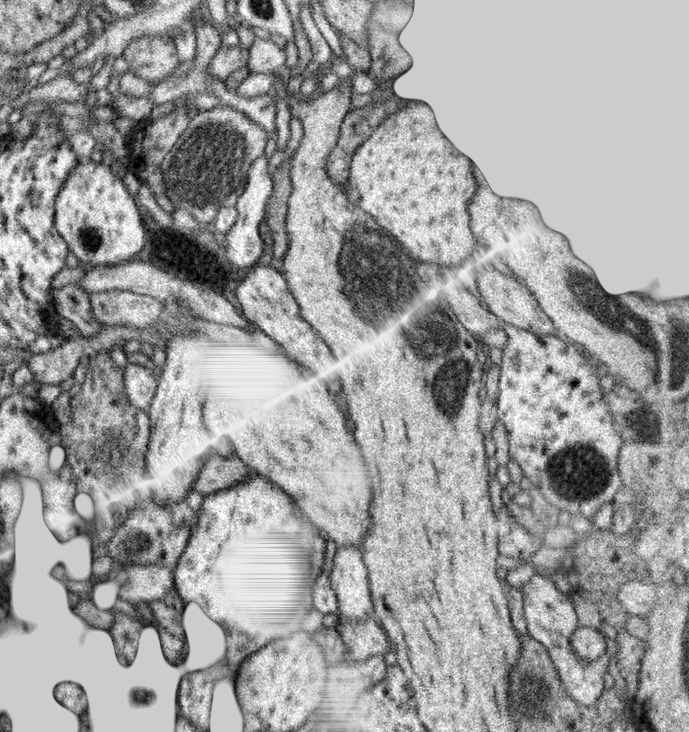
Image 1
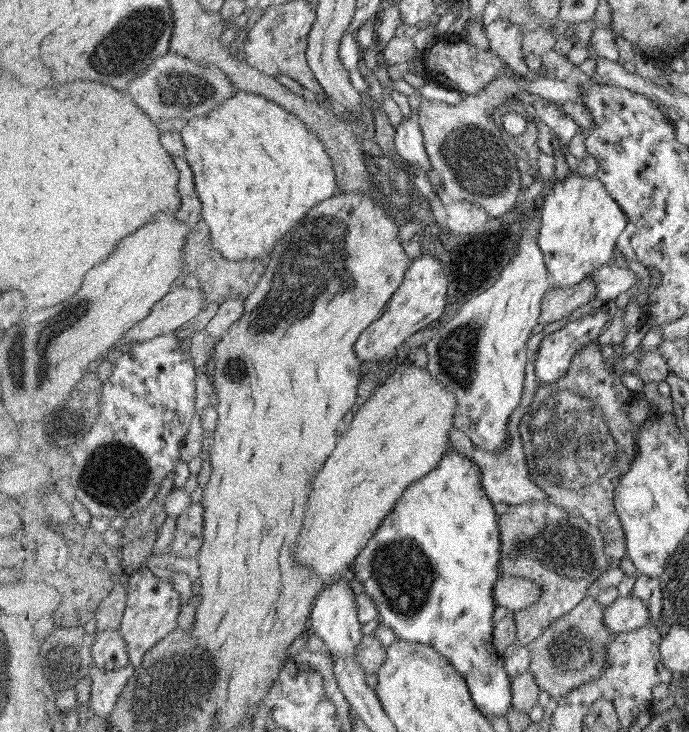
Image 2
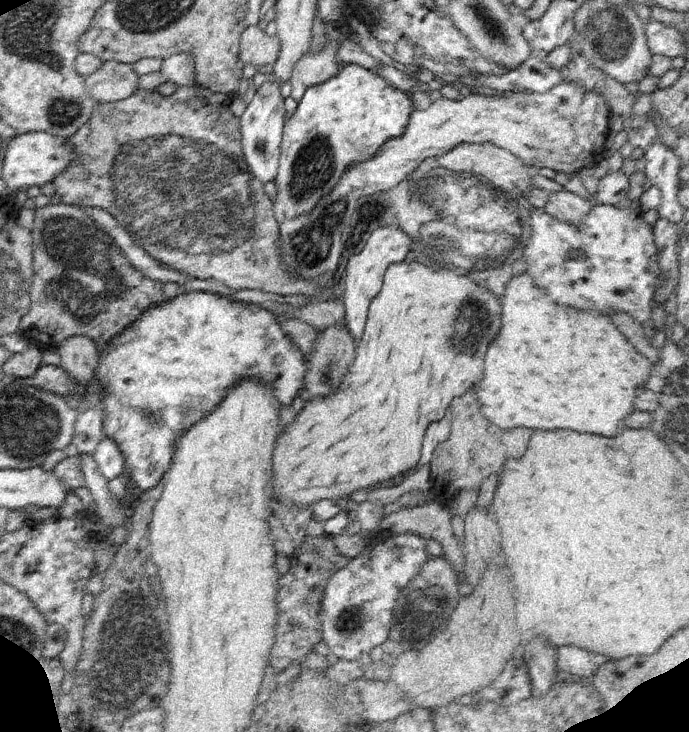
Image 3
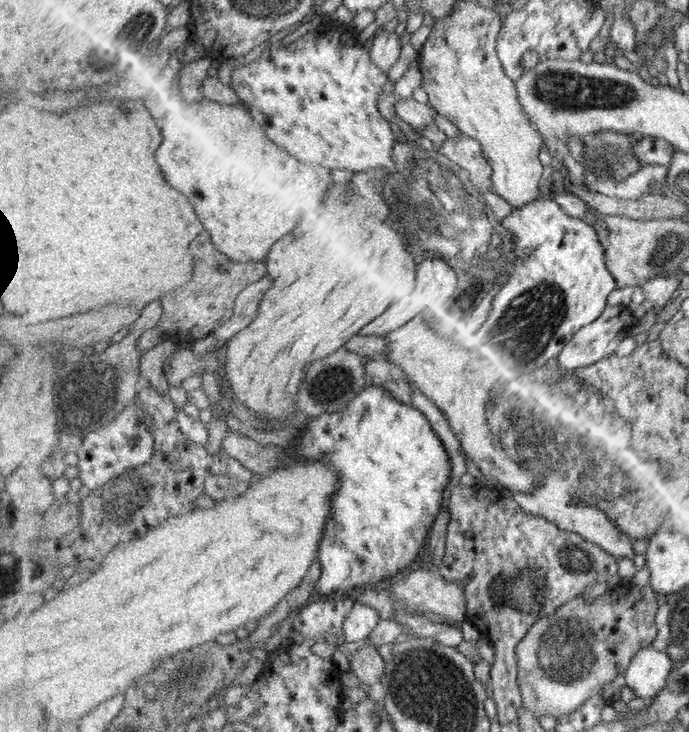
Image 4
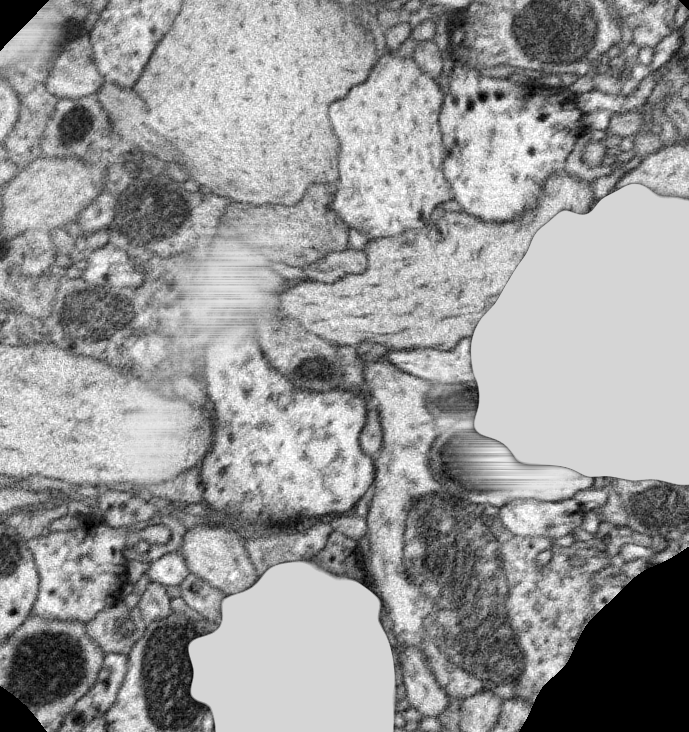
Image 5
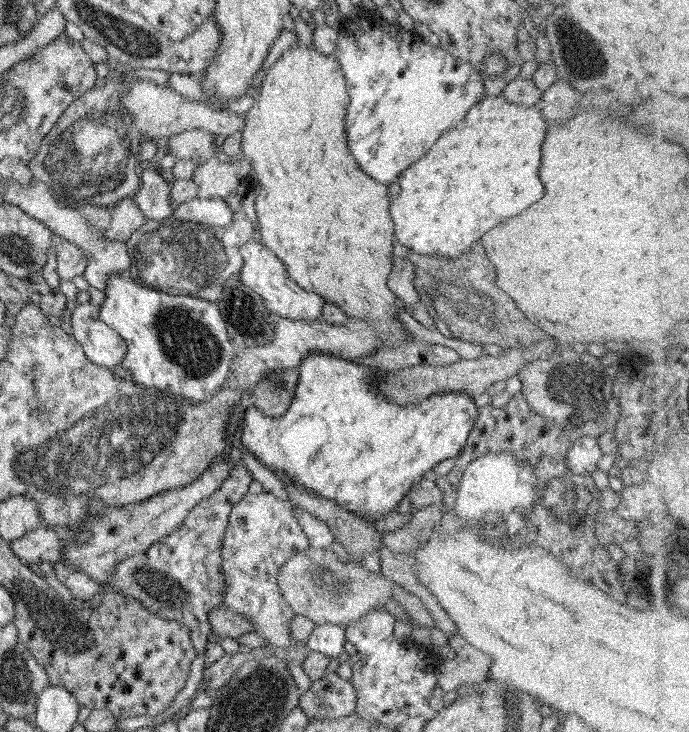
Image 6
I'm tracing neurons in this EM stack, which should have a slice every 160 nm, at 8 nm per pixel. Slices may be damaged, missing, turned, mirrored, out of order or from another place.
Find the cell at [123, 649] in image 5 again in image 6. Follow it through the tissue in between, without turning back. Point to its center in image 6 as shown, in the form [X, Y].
[330, 697]

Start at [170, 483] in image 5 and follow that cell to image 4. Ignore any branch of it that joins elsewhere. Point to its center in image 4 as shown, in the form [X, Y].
[298, 597]

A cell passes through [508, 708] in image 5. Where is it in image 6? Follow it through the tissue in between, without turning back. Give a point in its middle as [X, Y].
[135, 663]

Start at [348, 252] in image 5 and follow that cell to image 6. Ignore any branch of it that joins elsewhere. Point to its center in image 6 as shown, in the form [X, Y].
[401, 280]

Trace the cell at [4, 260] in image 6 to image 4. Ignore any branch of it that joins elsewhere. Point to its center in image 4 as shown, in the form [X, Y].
[635, 251]

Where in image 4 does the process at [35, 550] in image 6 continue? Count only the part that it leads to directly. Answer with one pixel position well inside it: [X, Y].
[594, 526]

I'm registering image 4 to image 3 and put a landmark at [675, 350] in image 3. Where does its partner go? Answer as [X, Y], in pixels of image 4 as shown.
[217, 66]

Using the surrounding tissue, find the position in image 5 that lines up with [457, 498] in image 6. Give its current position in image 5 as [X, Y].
[171, 382]

